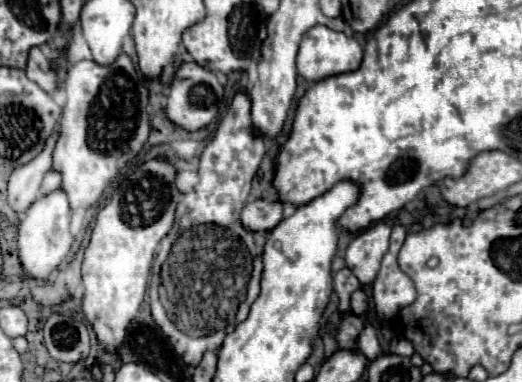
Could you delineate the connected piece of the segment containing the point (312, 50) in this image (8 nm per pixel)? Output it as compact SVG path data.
M314 26L304 34L296 58L298 74L308 82L316 82L326 76L334 76L342 72L352 72L360 66L360 62L362 62L362 46L354 38L346 36L344 32L336 32L326 26Z

